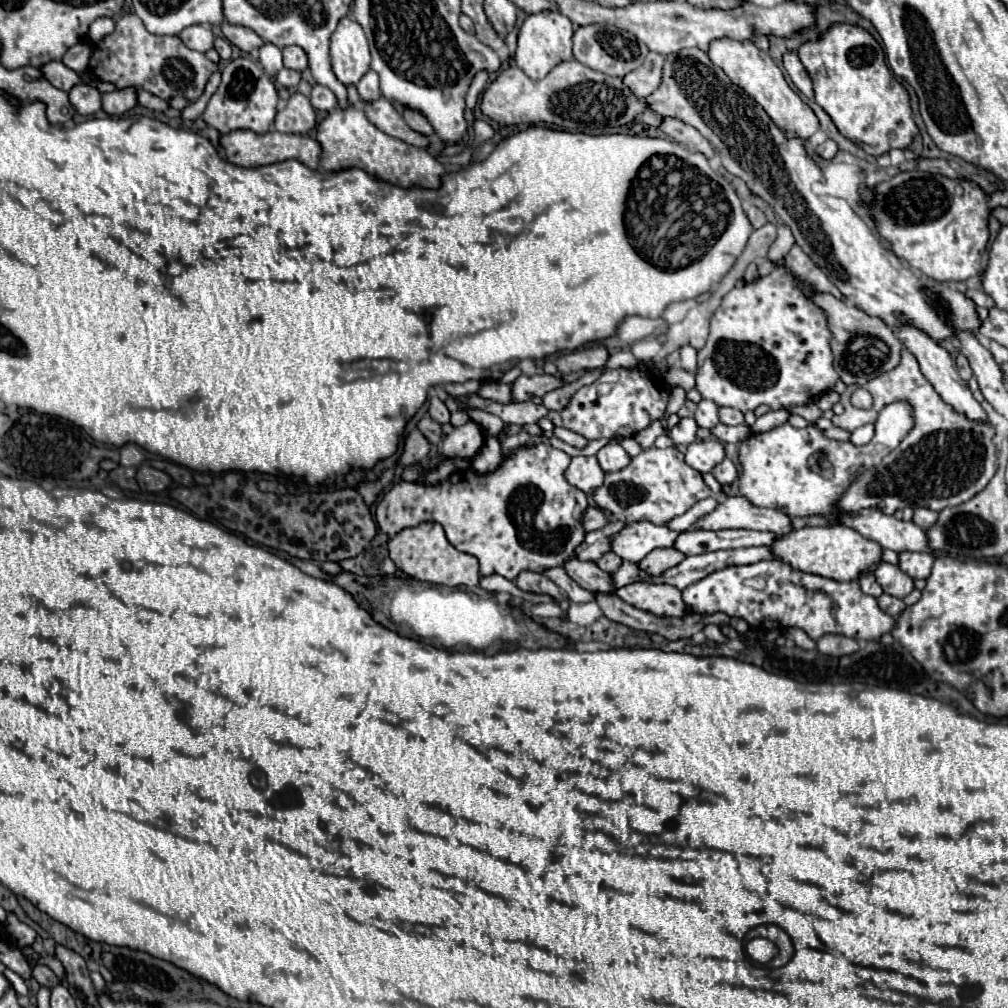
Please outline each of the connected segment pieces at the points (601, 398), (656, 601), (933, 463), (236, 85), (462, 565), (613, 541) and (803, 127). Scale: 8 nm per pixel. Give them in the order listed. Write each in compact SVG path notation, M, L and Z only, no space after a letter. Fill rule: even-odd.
M636 366L632 370L604 370L602 376L590 384L582 386L562 412L550 412L554 426L572 430L586 440L596 438L630 438L650 426L650 422L666 414L668 404L668 384L654 378L650 368Z
M632 582L616 590L616 596L624 602L648 610L658 616L684 616L688 612L680 590L668 584L650 584L650 582Z
M904 348L900 364L884 372L870 382L864 384L864 388L872 394L874 404L870 410L860 410L850 404L850 396L858 386L848 386L842 394L842 406L844 414L834 416L834 426L840 426L844 430L856 430L864 424L876 422L880 410L886 404L892 402L908 402L912 406L914 416L914 428L902 438L902 444L894 448L888 456L882 458L882 462L860 474L852 486L846 490L842 500L838 502L838 508L842 512L858 512L862 508L880 508L884 514L894 514L898 508L932 508L934 512L940 512L946 506L958 506L970 498L974 498L980 490L986 488L990 478L996 474L996 462L998 462L998 448L994 444L996 428L988 422L968 420L954 408L950 408L938 392L932 388L932 384L922 376L918 360L910 350Z
M236 58L230 60L222 68L222 82L214 96L210 98L202 118L208 126L216 128L220 134L228 134L232 130L254 130L258 134L268 132L270 122L274 122L276 106L278 106L278 92L274 88L272 78L268 78L262 68L256 66L256 62L248 58Z
M422 522L416 528L404 528L396 536L388 540L388 550L392 562L406 572L412 578L418 578L422 582L430 584L446 584L446 586L478 586L480 572L478 572L478 560L472 554L456 550L448 538L444 536L444 528L436 522Z
M640 520L640 522L626 524L618 534L614 534L610 538L610 548L622 560L638 564L654 548L674 546L676 536L678 536L678 532L668 530L666 526L658 526L658 524Z
M718 38L710 44L708 56L714 66L720 66L726 76L740 86L748 96L752 96L764 110L766 114L774 120L778 128L782 128L788 136L800 136L800 138L810 138L818 128L818 118L814 112L800 100L800 96L788 86L784 80L782 70L774 64L774 60L768 56L768 52L760 50L754 46L750 40L730 40L730 38Z

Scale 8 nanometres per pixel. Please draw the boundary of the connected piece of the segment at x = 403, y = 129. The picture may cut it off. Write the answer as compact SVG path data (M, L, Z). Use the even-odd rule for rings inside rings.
M378 98L378 100L372 100L370 104L362 102L362 108L368 116L368 120L380 128L382 132L394 136L394 138L400 138L404 140L406 144L412 144L412 146L418 146L418 148L426 148L428 146L428 138L414 132L404 120L402 116L394 110L394 106L386 100L386 98Z

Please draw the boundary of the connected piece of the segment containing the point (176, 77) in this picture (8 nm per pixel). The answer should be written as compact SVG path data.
M126 14L116 20L116 30L94 46L88 70L98 80L112 82L116 90L136 86L164 100L172 96L184 96L186 100L196 102L218 66L202 52L184 46L178 36L154 36L144 28L136 14Z

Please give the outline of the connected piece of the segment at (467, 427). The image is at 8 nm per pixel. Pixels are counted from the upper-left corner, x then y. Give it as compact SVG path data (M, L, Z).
M468 420L464 426L454 428L454 432L446 436L440 454L452 456L452 458L458 456L462 460L472 460L482 448L484 440L486 440L486 434L482 432L482 428L478 428L476 422Z

